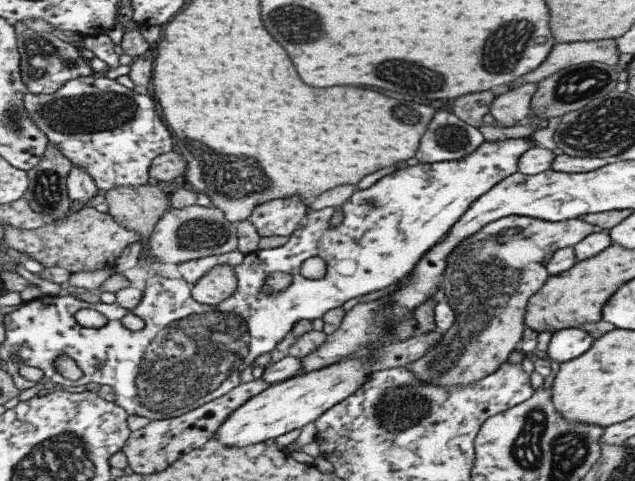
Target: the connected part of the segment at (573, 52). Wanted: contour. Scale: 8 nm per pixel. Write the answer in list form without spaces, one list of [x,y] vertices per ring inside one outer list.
[[[616,38],[554,44],[544,61],[534,71],[520,75],[518,83],[537,83],[559,69],[574,64],[600,62],[612,68],[616,65],[618,55]]]

